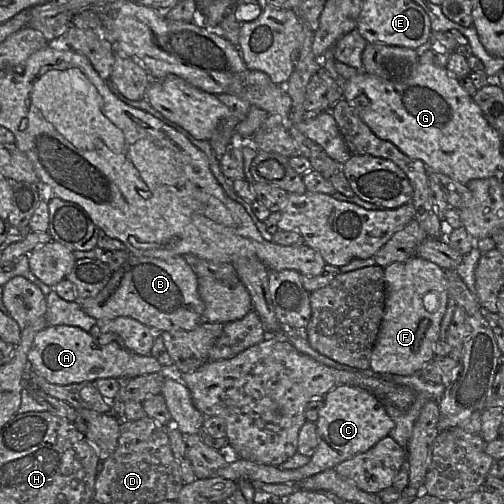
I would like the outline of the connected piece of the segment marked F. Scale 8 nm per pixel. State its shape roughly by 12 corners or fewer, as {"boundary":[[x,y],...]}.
{"boundary":[[413,256],[384,267],[378,374],[435,357],[445,270]]}

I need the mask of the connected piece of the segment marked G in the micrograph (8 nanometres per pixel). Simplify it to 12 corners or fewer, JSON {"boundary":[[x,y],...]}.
{"boundary":[[421,50],[402,82],[343,99],[382,140],[462,184],[502,173],[503,137]]}

